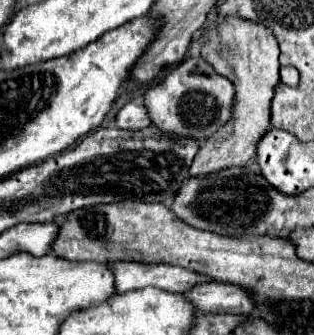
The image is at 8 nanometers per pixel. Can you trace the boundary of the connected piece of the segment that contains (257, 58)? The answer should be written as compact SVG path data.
M225 17L217 27L205 29L207 41L201 43L201 57L217 73L227 77L237 91L233 119L209 137L189 169L191 177L205 177L229 167L245 167L255 157L255 141L269 129L273 89L279 83L279 47L273 31L257 21L241 17Z

